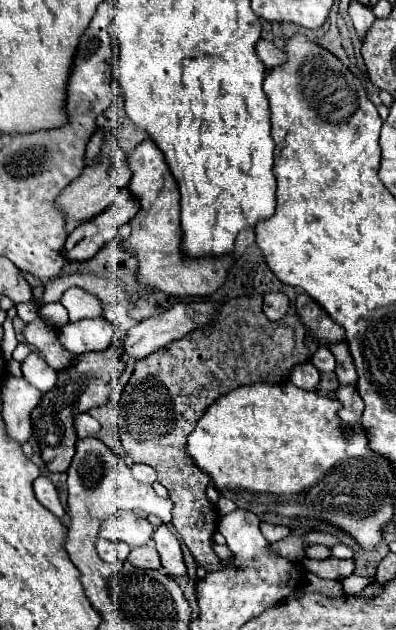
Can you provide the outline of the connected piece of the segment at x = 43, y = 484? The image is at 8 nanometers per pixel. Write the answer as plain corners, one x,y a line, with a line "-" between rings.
41,474
41,476
37,476
37,478
33,480
33,490
35,490
37,500
39,500
47,510
51,510
57,518
63,518
65,510
63,510
63,506
61,506
61,502
59,502
59,494
57,494
55,486
51,484
51,480
49,480
45,474

